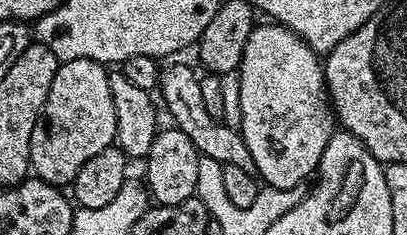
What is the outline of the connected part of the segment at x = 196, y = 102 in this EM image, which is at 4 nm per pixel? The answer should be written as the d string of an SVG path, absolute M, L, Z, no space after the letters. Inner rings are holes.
M176 62L173 66L164 66L160 71L158 83L158 98L168 109L173 118L175 129L186 132L194 144L194 148L201 156L218 160L221 166L246 168L246 172L256 174L256 165L250 156L250 148L246 148L244 138L235 126L228 126L224 121L206 112L206 104L202 101L202 84L198 74L195 74L184 62ZM160 94L160 98L159 98Z

